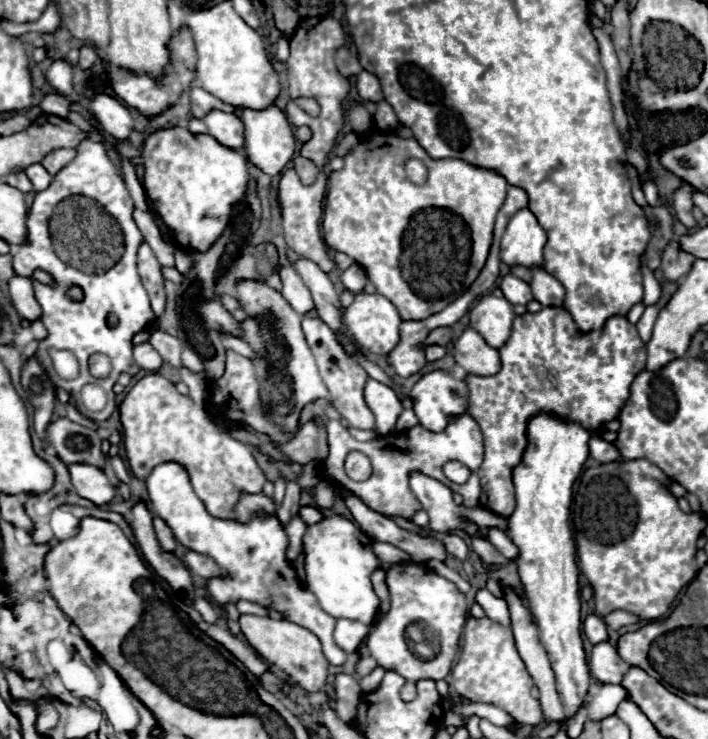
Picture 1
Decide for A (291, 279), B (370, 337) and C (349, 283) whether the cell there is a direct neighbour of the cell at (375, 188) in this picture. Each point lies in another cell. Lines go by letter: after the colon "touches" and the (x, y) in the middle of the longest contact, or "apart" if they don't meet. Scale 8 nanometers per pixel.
A: apart
B: touches (391, 303)
C: touches (363, 269)

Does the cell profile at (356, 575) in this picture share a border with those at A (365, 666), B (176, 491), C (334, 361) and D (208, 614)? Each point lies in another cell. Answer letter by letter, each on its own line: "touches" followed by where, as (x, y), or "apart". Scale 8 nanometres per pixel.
A: apart
B: touches (319, 604)
C: apart
D: apart

